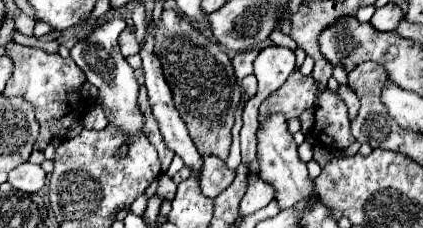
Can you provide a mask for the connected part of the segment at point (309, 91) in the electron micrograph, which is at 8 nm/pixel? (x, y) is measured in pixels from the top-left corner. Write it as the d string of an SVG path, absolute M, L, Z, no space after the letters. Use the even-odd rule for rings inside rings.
M293 71L287 81L271 93L259 107L259 122L273 113L283 113L285 119L297 119L305 109L313 107L317 97L317 85L313 75L303 75L301 71Z

